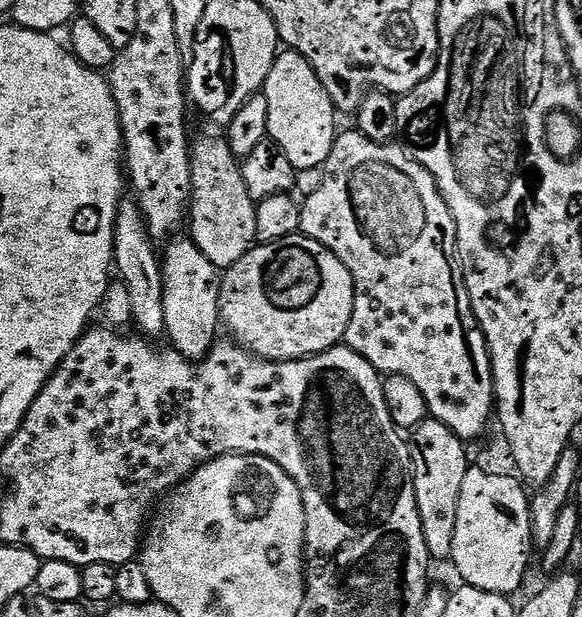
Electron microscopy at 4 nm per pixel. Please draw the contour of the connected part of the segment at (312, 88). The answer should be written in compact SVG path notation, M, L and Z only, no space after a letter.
M281 50L266 77L262 93L270 109L268 139L276 144L297 172L323 168L338 134L338 112L310 61L294 50Z

